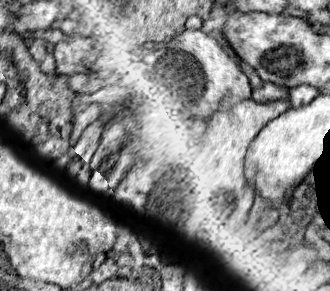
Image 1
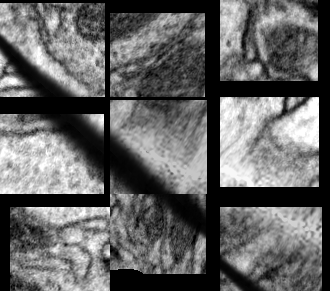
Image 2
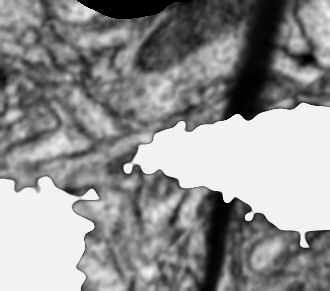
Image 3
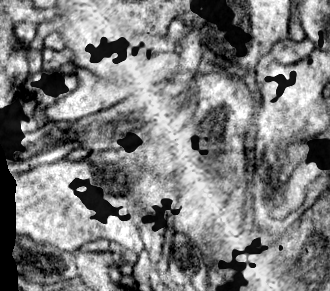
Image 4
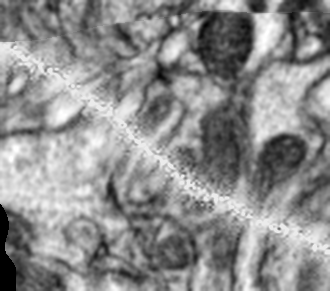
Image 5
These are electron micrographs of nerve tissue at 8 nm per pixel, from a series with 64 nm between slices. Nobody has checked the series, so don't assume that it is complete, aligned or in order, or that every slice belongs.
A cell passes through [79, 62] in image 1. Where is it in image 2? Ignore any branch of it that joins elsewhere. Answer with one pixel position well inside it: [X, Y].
[53, 23]

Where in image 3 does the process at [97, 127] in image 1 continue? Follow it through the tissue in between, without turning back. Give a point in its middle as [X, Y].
[130, 183]

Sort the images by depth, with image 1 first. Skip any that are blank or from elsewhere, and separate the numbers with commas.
1, 5, 3, 2, 4

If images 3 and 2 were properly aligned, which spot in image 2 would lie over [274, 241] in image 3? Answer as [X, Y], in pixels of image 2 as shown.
[242, 257]

